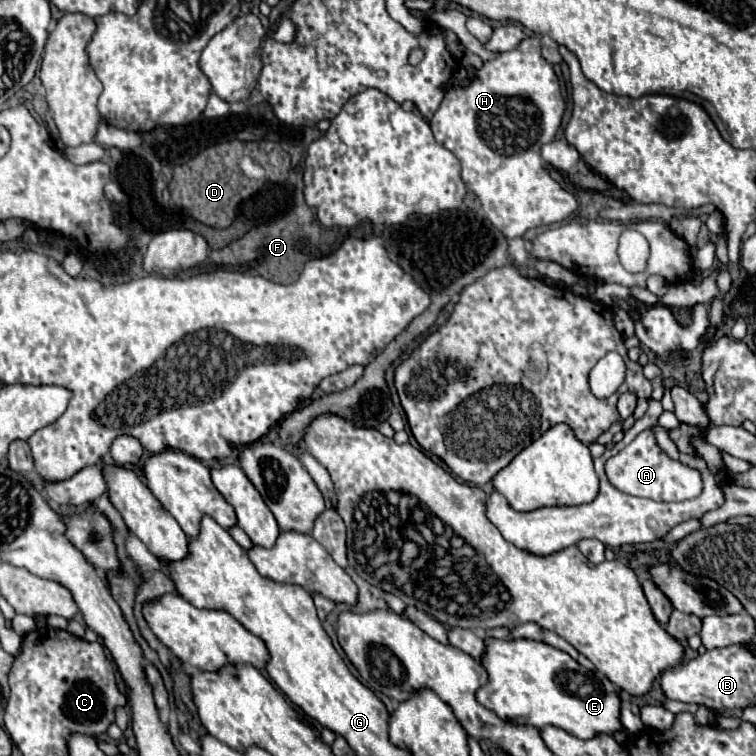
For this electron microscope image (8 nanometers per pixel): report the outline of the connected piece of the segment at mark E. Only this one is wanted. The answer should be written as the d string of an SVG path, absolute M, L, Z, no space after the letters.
M486 637L484 645L486 653L480 657L480 663L488 671L488 683L478 689L476 699L502 721L510 719L536 729L554 725L580 739L622 729L616 687L606 677L578 665L568 653L530 639Z

